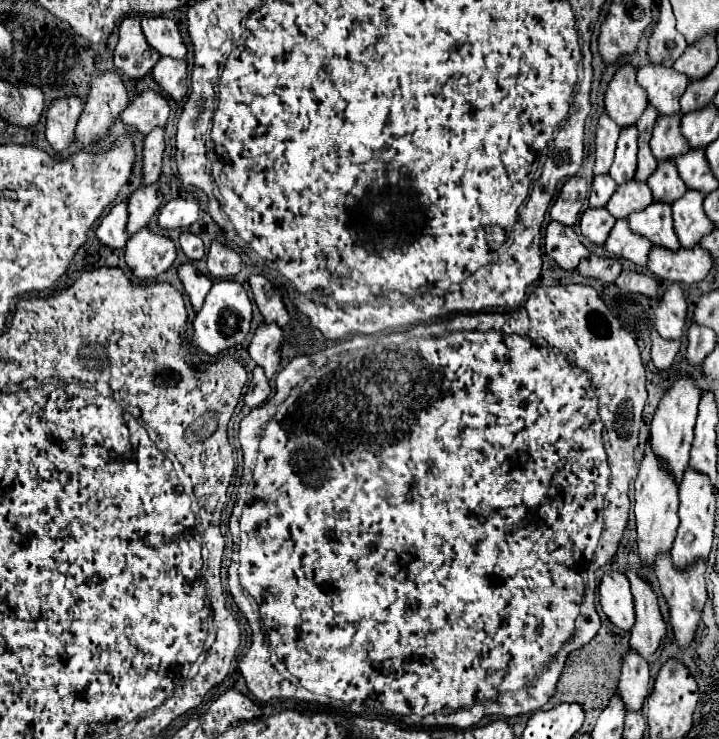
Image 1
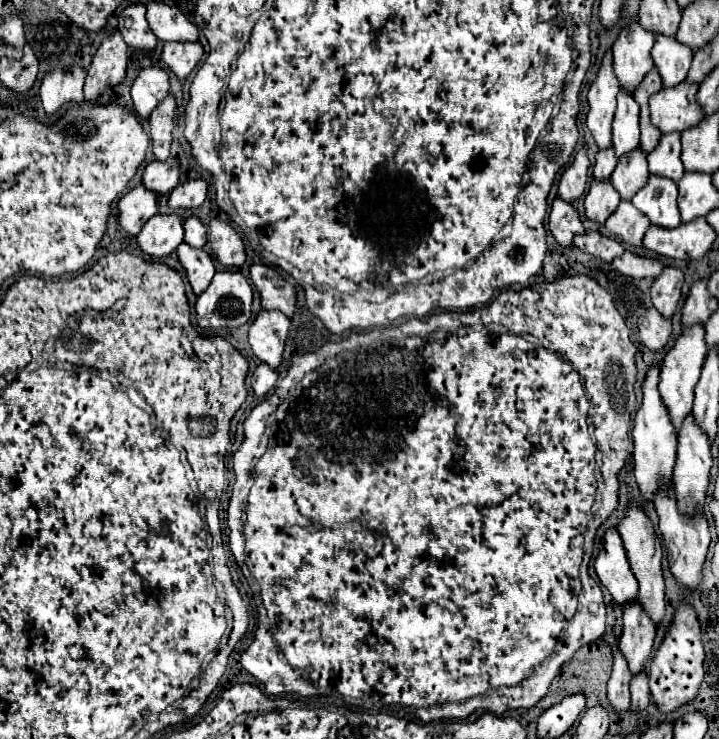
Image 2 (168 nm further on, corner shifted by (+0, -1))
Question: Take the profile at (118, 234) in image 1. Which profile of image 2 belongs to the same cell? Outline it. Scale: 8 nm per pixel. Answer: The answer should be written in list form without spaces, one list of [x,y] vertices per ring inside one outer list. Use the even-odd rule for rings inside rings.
[[[143,186],[131,188],[119,202],[117,202],[117,224],[131,236],[141,232],[141,226],[157,214],[157,200],[159,196],[149,192]]]

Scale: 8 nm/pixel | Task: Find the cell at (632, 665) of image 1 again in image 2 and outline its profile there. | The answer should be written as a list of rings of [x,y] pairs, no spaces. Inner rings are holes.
[[[633,602],[623,608],[623,634],[619,638],[619,650],[627,660],[631,674],[641,674],[651,658],[655,638],[655,626],[639,606]]]

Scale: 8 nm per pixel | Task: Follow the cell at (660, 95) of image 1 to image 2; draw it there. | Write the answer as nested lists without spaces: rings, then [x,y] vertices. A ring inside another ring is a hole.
[[[657,36],[657,42],[651,50],[651,58],[661,74],[663,88],[669,88],[681,84],[687,78],[693,52],[671,36]]]

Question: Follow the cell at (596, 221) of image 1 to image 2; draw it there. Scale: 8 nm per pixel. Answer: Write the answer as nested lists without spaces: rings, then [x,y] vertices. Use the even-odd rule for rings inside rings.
[[[591,182],[591,190],[585,196],[585,216],[595,222],[603,224],[609,214],[619,206],[619,194],[611,186],[611,182]]]

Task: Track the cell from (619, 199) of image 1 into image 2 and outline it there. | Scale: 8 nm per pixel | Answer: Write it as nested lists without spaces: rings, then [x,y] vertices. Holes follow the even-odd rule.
[[[641,150],[625,154],[611,174],[613,188],[619,192],[621,198],[629,200],[633,200],[633,194],[637,194],[637,190],[641,190],[641,186],[645,186],[647,180],[649,180],[647,158]]]

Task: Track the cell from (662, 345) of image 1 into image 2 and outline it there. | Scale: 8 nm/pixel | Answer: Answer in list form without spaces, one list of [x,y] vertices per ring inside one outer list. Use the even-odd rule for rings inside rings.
[[[649,308],[645,316],[639,318],[639,336],[651,352],[661,352],[671,338],[671,322],[667,322],[655,308]]]

